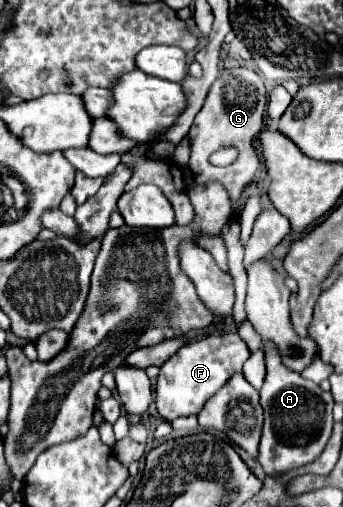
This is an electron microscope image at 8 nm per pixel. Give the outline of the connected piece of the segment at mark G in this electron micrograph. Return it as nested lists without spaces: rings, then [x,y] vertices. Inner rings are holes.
[[[233,67],[233,69],[223,69],[221,75],[217,77],[217,81],[211,85],[209,93],[207,93],[207,99],[201,107],[201,111],[195,115],[195,121],[189,129],[189,143],[191,143],[191,159],[189,159],[189,167],[195,175],[195,181],[197,183],[205,183],[205,181],[221,181],[229,195],[231,195],[231,201],[233,201],[233,215],[239,215],[239,197],[241,197],[241,191],[247,187],[247,183],[255,177],[257,169],[261,167],[261,155],[259,155],[259,139],[257,135],[261,133],[261,127],[263,127],[263,111],[265,111],[265,105],[267,105],[267,91],[265,91],[265,83],[263,83],[263,77],[251,69],[245,69],[245,67]],[[225,145],[235,145],[239,149],[239,159],[229,165],[229,167],[213,167],[209,163],[209,155]]]

